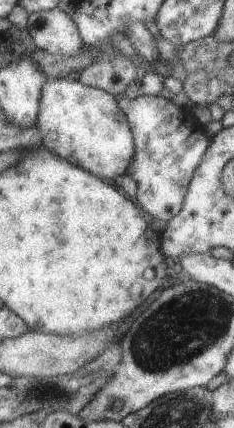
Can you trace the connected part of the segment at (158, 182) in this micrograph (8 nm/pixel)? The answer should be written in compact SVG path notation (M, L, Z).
M142 93L138 98L131 99L123 95L120 103L136 132L137 159L130 173L139 183L135 201L156 219L170 223L187 203L191 181L211 147L212 138L191 108L179 107L167 97Z

